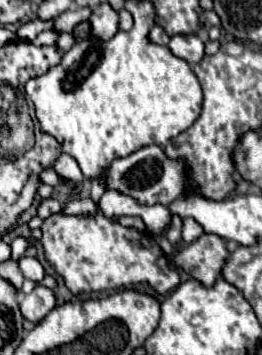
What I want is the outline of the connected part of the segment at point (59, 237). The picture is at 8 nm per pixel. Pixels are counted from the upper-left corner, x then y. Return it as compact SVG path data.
M51 215L45 219L41 245L45 257L65 279L71 293L129 289L135 283L149 283L157 293L167 293L179 285L179 273L169 263L161 247L149 233L121 227L117 221L97 215Z

